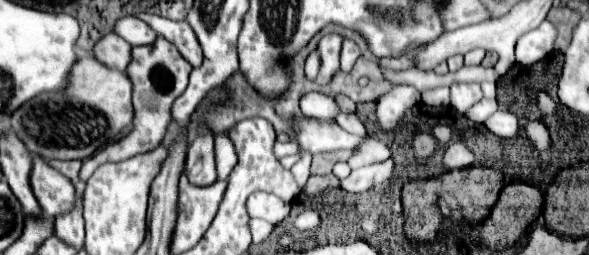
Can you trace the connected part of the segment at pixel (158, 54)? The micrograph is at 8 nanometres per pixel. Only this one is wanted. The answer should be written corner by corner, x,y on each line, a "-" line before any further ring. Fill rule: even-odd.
158,38
150,46
132,48
132,60
130,60
130,64
126,68
126,74
128,74
128,78
132,82
132,106
134,106
132,132
128,136
108,144
106,148
96,152
94,156
86,158
84,166
80,170
80,178
88,180
92,176
92,172
100,164
122,162
122,160
128,160
130,156
150,152
152,148
160,146
160,142
162,142
162,138
166,134
166,128
172,122
172,116
170,116
172,102
186,90
190,70
192,70
192,66
180,56
176,46
170,44
166,38

